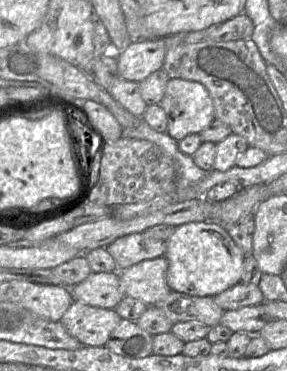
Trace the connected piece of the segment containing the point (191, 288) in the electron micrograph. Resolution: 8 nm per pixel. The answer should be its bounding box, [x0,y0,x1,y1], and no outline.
[166,222,246,297]

